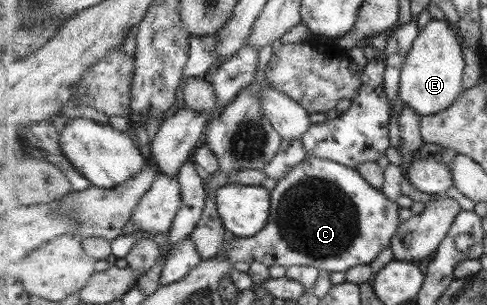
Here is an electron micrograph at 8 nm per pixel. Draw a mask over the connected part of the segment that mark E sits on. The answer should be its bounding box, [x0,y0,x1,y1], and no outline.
[398,21,467,116]

